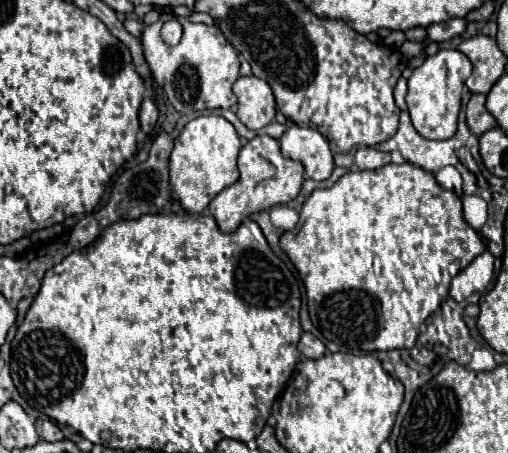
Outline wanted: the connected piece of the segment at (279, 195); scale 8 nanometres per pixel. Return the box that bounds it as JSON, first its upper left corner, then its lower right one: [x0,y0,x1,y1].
[209,136,303,232]

